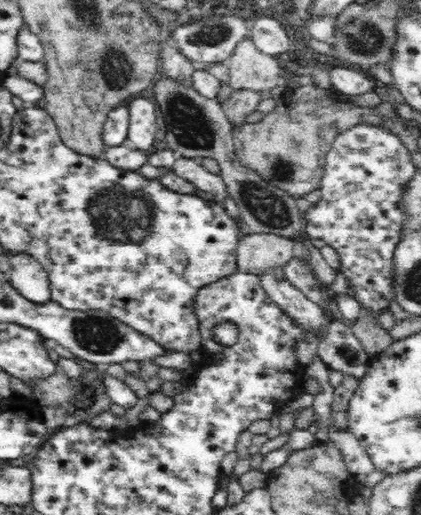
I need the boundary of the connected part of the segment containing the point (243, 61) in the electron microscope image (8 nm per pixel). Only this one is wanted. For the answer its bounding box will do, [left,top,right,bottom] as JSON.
[226,34,284,95]

